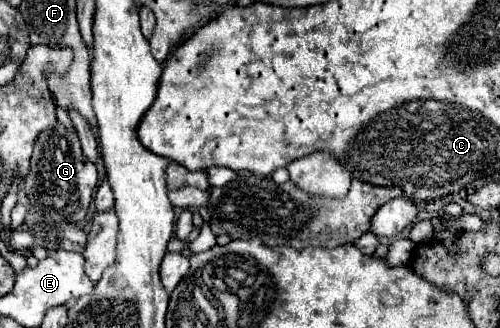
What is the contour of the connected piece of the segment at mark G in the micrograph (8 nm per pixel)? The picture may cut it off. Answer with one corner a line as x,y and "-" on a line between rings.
57,122
53,128
43,130
37,136
31,156
31,168
23,182
23,192
37,212
49,218
65,218
65,222
69,224
79,224
89,212
95,186
95,164
85,158
75,130
69,130
61,122

